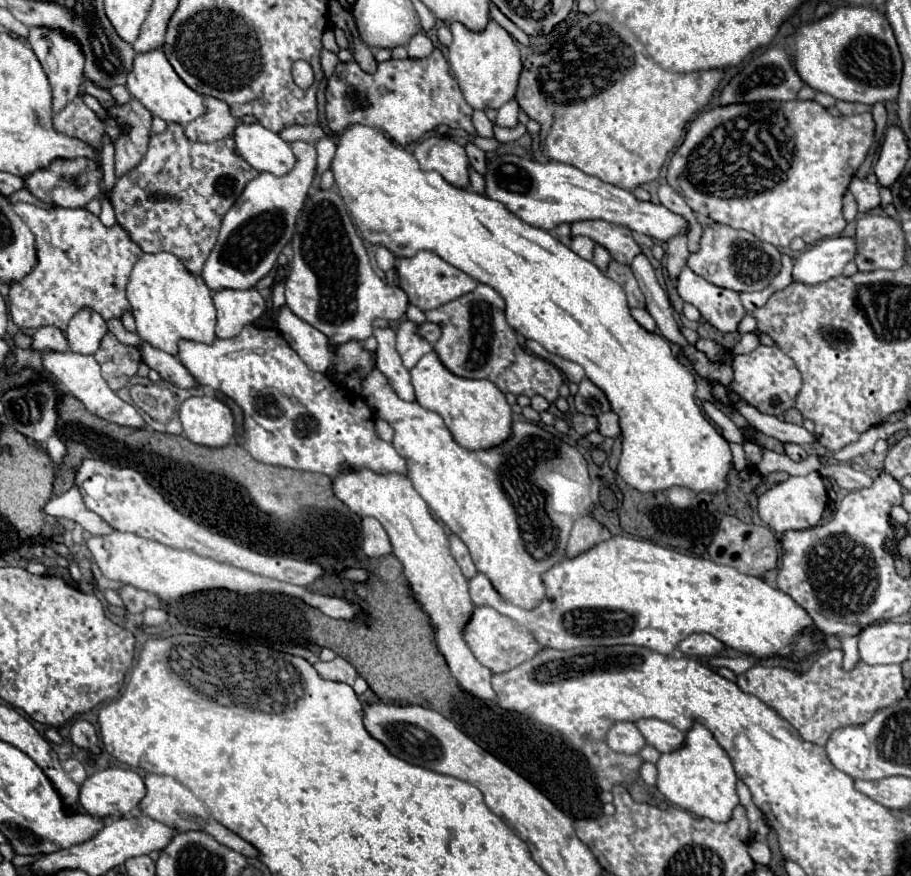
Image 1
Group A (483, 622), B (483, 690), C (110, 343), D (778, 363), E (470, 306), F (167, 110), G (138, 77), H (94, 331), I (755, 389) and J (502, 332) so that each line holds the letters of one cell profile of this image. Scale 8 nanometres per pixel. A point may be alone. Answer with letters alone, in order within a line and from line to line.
A
B
C
D I
E J
F G
H

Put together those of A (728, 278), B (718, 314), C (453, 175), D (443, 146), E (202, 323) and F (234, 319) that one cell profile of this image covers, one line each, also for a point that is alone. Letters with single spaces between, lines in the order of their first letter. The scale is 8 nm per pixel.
A
B
C D
E
F

